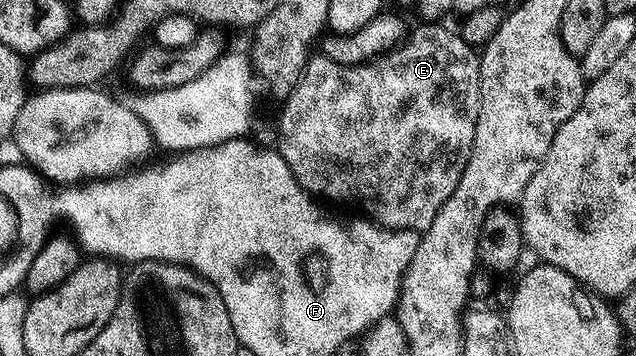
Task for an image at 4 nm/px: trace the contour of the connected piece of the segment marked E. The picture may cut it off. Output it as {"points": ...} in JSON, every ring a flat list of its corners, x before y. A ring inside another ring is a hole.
{"points":[[420,23,416,30,409,32,404,40,390,53,383,53,372,61,361,65,339,65,322,55,313,56,304,64,304,70,287,90,288,98,284,101,284,110,280,113,280,130,276,133,275,148,286,159,294,179,317,198,329,197,332,201,360,201,367,216,377,225,386,229,413,229,416,234,425,233,434,223,434,215,442,211,442,203,454,195,454,187,458,187,458,179,462,179,462,171,466,171,466,163,474,147,474,131,478,127,478,107,480,106,480,58,473,46,460,38,455,28,447,29,444,23]]}

